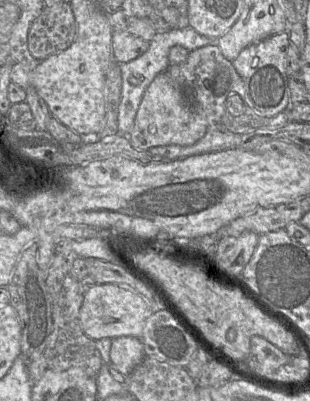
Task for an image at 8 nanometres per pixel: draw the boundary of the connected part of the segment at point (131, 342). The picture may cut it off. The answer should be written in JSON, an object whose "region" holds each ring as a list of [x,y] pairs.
{"region":[[[132,336],[112,338],[111,365],[124,376],[129,376],[145,356],[144,346],[140,338]]]}

